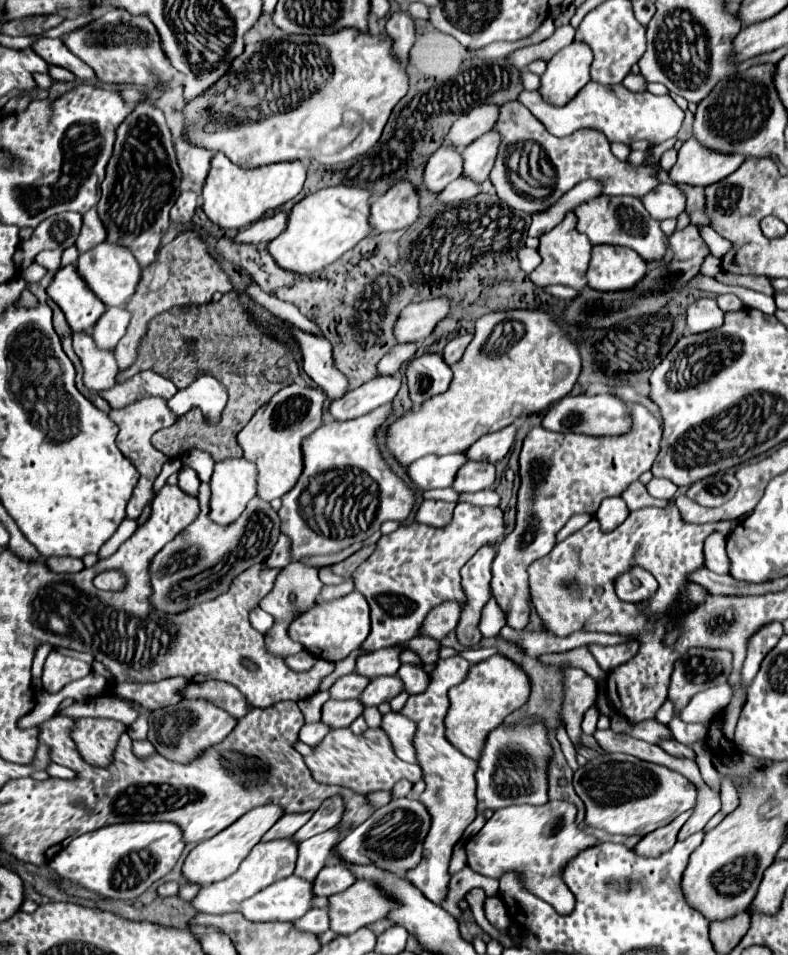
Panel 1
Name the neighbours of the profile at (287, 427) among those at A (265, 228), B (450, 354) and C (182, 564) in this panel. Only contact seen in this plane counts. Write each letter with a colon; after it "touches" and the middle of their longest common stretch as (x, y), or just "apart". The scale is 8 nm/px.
A: apart
B: apart
C: touches (263, 499)

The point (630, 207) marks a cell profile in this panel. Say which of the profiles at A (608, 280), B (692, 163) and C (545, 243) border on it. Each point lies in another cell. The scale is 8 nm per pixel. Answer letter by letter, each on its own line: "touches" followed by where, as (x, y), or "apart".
A: touches (620, 246)
B: apart
C: touches (579, 231)

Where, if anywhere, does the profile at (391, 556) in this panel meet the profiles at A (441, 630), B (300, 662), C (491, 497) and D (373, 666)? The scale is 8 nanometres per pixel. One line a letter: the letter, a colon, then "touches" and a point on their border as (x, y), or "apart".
A: touches (433, 609)
B: apart
C: touches (476, 504)
D: touches (383, 647)

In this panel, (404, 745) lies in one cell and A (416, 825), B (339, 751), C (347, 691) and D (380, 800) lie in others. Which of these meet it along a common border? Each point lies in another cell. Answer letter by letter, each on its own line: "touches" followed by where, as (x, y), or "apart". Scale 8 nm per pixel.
A: apart
B: touches (393, 749)
C: apart
D: apart

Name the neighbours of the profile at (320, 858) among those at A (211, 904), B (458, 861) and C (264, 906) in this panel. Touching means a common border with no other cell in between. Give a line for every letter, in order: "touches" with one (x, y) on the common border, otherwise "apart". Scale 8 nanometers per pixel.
A: touches (296, 858)
B: apart
C: touches (302, 878)

